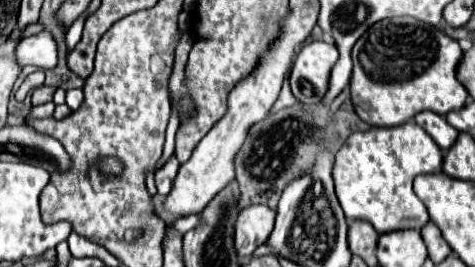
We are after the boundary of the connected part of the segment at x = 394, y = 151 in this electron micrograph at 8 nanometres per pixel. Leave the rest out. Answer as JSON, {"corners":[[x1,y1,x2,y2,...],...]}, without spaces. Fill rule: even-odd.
{"corners":[[415,122,353,132,335,156,335,192,349,220,365,220,373,224,379,234,407,228,421,230,429,222,429,212,413,192,413,178,417,174,441,172,441,168,441,148]]}

